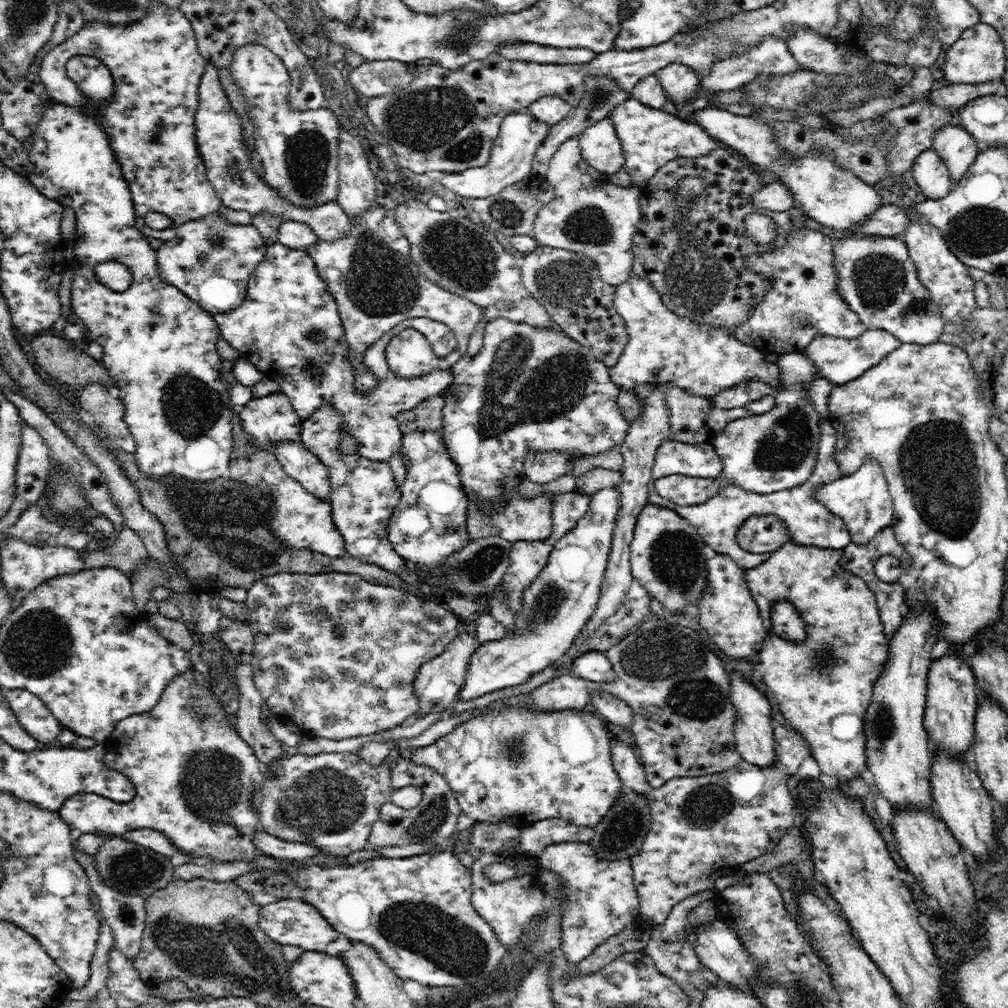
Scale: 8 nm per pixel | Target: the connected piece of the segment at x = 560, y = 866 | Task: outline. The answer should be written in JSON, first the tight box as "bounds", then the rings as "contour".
{"bounds":[539,841,639,964],"contour":[[[570,841],[548,844],[539,856],[539,864],[562,878],[561,886],[567,897],[562,911],[560,947],[569,964],[578,964],[602,942],[639,918],[639,896],[629,858],[604,860],[594,854],[589,842]]]}

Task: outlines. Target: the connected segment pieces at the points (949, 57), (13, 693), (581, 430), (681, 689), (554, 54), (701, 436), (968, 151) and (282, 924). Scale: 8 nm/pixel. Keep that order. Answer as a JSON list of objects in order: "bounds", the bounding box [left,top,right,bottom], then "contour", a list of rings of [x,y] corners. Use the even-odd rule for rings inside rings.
[{"bounds":[943,22,1006,84],"contour":[[[978,22],[972,28],[962,32],[961,37],[944,49],[943,73],[949,84],[982,84],[1003,78],[1006,70],[1006,49],[997,30],[986,24]]]},{"bounds":[4,689,64,743],"contour":[[[5,689],[4,696],[18,719],[18,723],[36,741],[50,743],[64,729],[63,724],[35,694],[26,689]]]},{"bounds":[441,317,629,543],"contour":[[[498,317],[486,324],[483,336],[483,345],[474,356],[466,353],[461,359],[451,366],[451,374],[454,380],[450,385],[450,392],[444,394],[445,406],[443,409],[443,423],[441,426],[443,445],[449,452],[450,458],[456,463],[459,470],[459,477],[462,481],[462,488],[468,498],[468,512],[466,512],[466,530],[471,541],[490,536],[498,536],[514,543],[518,540],[546,540],[552,532],[552,501],[553,493],[544,492],[534,498],[521,498],[517,496],[517,486],[524,478],[523,464],[524,456],[530,451],[536,450],[562,450],[576,452],[579,456],[592,456],[608,452],[624,442],[629,429],[629,422],[624,418],[622,411],[618,408],[618,393],[621,391],[609,375],[607,367],[600,359],[597,359],[590,351],[590,348],[569,338],[564,332],[554,332],[548,328],[533,328],[524,322],[512,322],[508,319]]]},{"bounds":[268,617,744,790],"contour":[[[649,617],[641,622],[636,628],[632,629],[627,637],[619,643],[615,641],[609,646],[608,651],[604,652],[608,660],[612,663],[615,670],[614,680],[609,683],[593,684],[579,682],[577,678],[570,675],[561,675],[547,682],[530,693],[519,696],[510,696],[503,701],[494,701],[473,710],[467,710],[465,706],[456,709],[455,713],[448,712],[429,712],[418,718],[411,726],[398,725],[389,731],[382,731],[366,738],[352,737],[344,740],[330,739],[306,739],[292,732],[286,726],[280,724],[275,716],[268,717],[271,724],[271,731],[274,736],[283,744],[287,754],[294,752],[315,756],[321,753],[356,753],[358,754],[362,746],[371,740],[385,740],[391,748],[418,749],[419,747],[431,746],[438,739],[452,732],[459,724],[470,720],[472,717],[483,715],[488,711],[497,709],[502,705],[516,706],[526,705],[530,711],[563,711],[569,708],[583,710],[584,706],[592,700],[594,690],[605,690],[614,696],[626,701],[632,708],[632,724],[630,731],[634,735],[634,748],[641,753],[644,773],[651,790],[660,788],[662,784],[676,777],[695,777],[722,773],[724,770],[734,768],[738,762],[744,762],[736,747],[734,727],[737,719],[735,706],[732,704],[730,696],[729,673],[722,667],[722,661],[704,643],[700,633],[692,628],[678,624],[666,623],[666,620]]]},{"bounds":[497,43,597,64],"contour":[[[504,43],[497,51],[508,60],[537,64],[588,64],[597,55],[589,48],[554,48],[536,43]]]},{"bounds":[666,385,774,443],"contour":[[[676,385],[668,386],[666,407],[670,409],[670,434],[666,436],[666,440],[678,440],[682,443],[712,442],[714,436],[718,432],[722,432],[730,421],[750,415],[761,415],[774,408],[774,394],[766,395],[762,396],[762,399],[744,407],[722,409],[715,406],[711,398],[696,396],[694,393],[688,393]]]},{"bounds":[933,123,978,190],"contour":[[[951,123],[935,132],[933,148],[946,163],[952,183],[950,190],[954,190],[955,184],[958,184],[978,156],[977,140],[964,127]]]},{"bounds":[258,898,339,952],"contour":[[[284,898],[261,906],[258,910],[259,927],[277,943],[283,946],[301,946],[305,951],[325,952],[330,942],[336,940],[339,932],[310,903],[300,899]]]}]

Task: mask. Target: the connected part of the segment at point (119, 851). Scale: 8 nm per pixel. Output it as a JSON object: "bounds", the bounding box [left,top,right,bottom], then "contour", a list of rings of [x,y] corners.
{"bounds":[94,836,177,898],"contour":[[[122,836],[107,837],[100,844],[98,852],[94,854],[94,862],[98,875],[109,888],[128,896],[144,896],[145,898],[155,891],[166,888],[173,881],[172,876],[177,863],[171,857],[154,852],[136,842],[128,841]]]}

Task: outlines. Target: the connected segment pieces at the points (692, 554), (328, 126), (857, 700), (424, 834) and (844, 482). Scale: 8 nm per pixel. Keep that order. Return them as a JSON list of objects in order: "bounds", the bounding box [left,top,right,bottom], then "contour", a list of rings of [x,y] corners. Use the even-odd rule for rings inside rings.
[{"bounds":[630,502,708,614],"contour":[[[647,502],[644,504],[630,542],[630,566],[633,578],[646,588],[649,596],[655,598],[662,606],[670,612],[680,614],[686,610],[688,604],[698,604],[698,600],[704,594],[706,588],[706,576],[708,576],[708,565],[706,565],[706,554],[702,552],[706,548],[706,541],[698,534],[692,524],[682,518],[675,510],[662,505]]]},{"bounds":[230,44,344,208],"contour":[[[244,44],[240,48],[236,48],[234,52],[234,58],[232,58],[232,65],[230,68],[231,76],[234,83],[243,91],[245,94],[245,100],[249,106],[249,120],[252,122],[253,126],[253,138],[255,138],[255,148],[260,155],[261,163],[263,169],[265,170],[262,174],[263,179],[275,190],[279,192],[282,198],[285,198],[290,204],[294,206],[299,206],[300,208],[312,208],[312,206],[322,206],[326,202],[335,202],[337,200],[337,194],[340,184],[340,175],[338,175],[338,136],[340,136],[340,128],[343,126],[344,122],[339,118],[334,111],[328,108],[328,106],[323,106],[318,108],[318,110],[294,110],[287,101],[289,95],[289,89],[291,86],[291,78],[288,74],[288,69],[282,63],[281,58],[275,55],[269,48],[266,48],[262,44]]]},{"bounds":[745,540,890,783],"contour":[[[790,540],[785,542],[780,549],[771,552],[768,560],[765,560],[758,566],[747,569],[745,571],[745,579],[748,583],[750,592],[758,605],[759,615],[762,617],[762,622],[768,630],[759,652],[761,658],[760,663],[763,666],[763,670],[765,670],[762,682],[766,683],[768,692],[774,692],[774,698],[776,699],[776,702],[778,702],[780,710],[785,717],[786,726],[790,727],[790,730],[794,730],[798,735],[802,735],[802,739],[806,740],[808,747],[810,747],[811,756],[817,760],[821,772],[828,776],[835,776],[841,783],[860,776],[867,767],[866,735],[863,720],[867,708],[871,703],[871,696],[875,682],[881,675],[882,669],[885,667],[885,662],[889,656],[890,641],[888,641],[888,637],[886,637],[886,633],[884,633],[884,627],[882,627],[882,619],[880,619],[878,605],[876,604],[876,595],[874,595],[874,592],[868,588],[866,581],[864,581],[862,577],[856,576],[852,571],[840,565],[840,556],[842,556],[842,549],[801,546]],[[778,600],[787,600],[790,604],[793,604],[794,608],[796,608],[800,613],[800,616],[804,619],[807,632],[804,640],[792,641],[784,639],[770,631],[770,610]]]},{"bounds":[368,760,463,850],"contour":[[[400,760],[392,768],[391,788],[398,789],[406,786],[414,786],[422,791],[422,798],[419,806],[409,809],[400,809],[391,802],[382,804],[378,820],[373,824],[369,834],[368,849],[376,850],[380,847],[390,848],[391,846],[408,846],[408,844],[436,844],[456,835],[456,823],[458,817],[463,814],[459,802],[456,800],[452,789],[442,774],[434,768],[415,764],[410,760]]]},{"bounds":[815,457,895,544],"contour":[[[868,457],[854,474],[841,476],[815,490],[815,499],[830,512],[843,518],[848,527],[850,538],[855,544],[869,544],[870,540],[884,527],[890,527],[895,514],[892,497],[884,469],[878,460]]]}]

